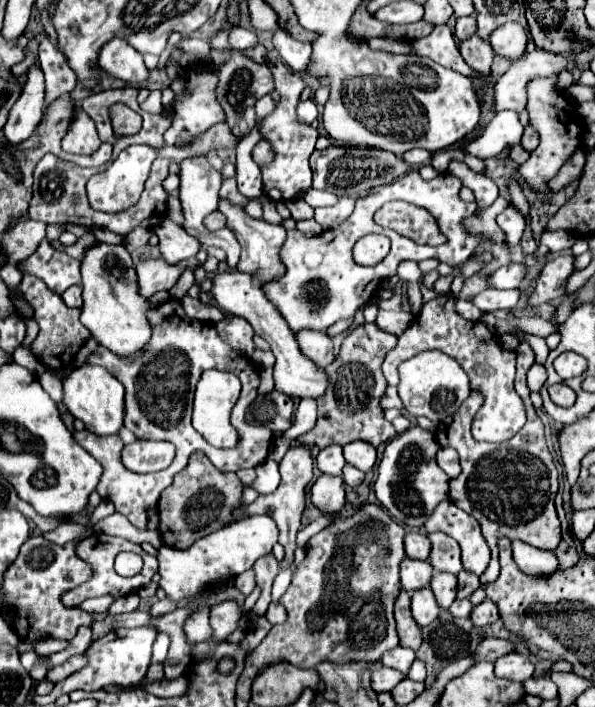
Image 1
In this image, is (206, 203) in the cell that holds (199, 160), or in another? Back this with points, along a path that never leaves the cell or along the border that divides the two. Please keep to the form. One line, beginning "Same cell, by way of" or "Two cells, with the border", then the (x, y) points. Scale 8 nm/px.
Same cell, by way of (199, 192)

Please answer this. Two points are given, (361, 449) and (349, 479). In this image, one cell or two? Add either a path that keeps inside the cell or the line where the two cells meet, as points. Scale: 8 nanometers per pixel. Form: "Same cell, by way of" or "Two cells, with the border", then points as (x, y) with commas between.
Two cells, with the border (346, 464), (350, 464), (354, 467), (357, 467), (358, 469), (360, 469), (360, 471), (363, 471), (365, 474)

